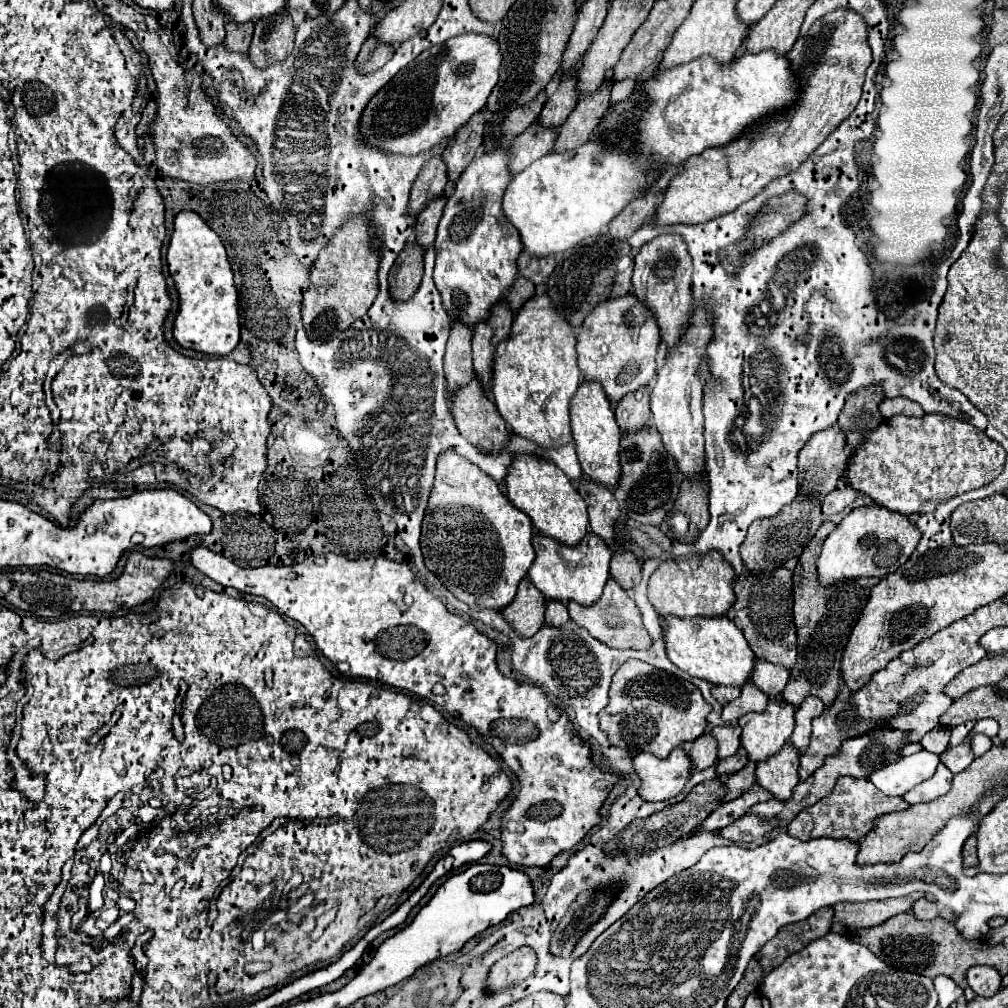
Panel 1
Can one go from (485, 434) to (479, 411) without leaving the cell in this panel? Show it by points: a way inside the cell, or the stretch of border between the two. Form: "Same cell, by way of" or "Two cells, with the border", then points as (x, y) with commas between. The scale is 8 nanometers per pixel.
Same cell, by way of (481, 423)

